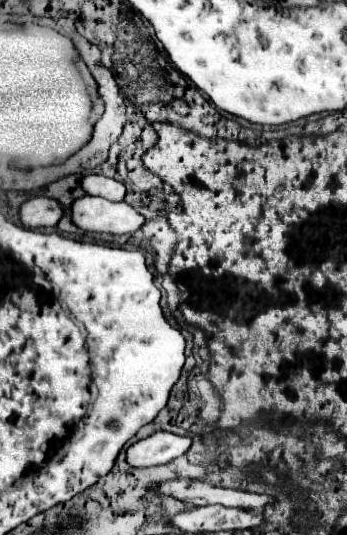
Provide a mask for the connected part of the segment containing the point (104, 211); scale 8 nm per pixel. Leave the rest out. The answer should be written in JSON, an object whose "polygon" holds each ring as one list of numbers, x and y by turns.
{"polygon":[[82,196,72,202,72,222,84,232,106,232,120,236,136,232,144,224,144,216,126,202]]}

